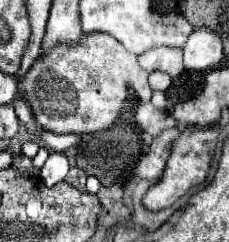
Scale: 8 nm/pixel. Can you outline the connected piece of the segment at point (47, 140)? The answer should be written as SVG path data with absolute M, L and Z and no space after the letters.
M41 131L39 141L51 151L65 151L69 147L75 147L79 143L79 137L77 135L53 135L53 133Z

